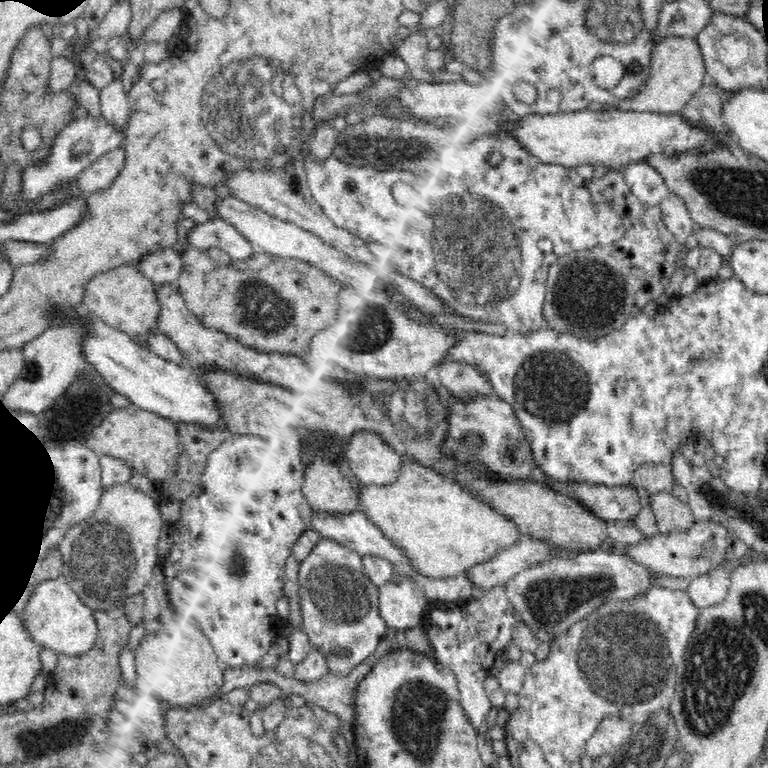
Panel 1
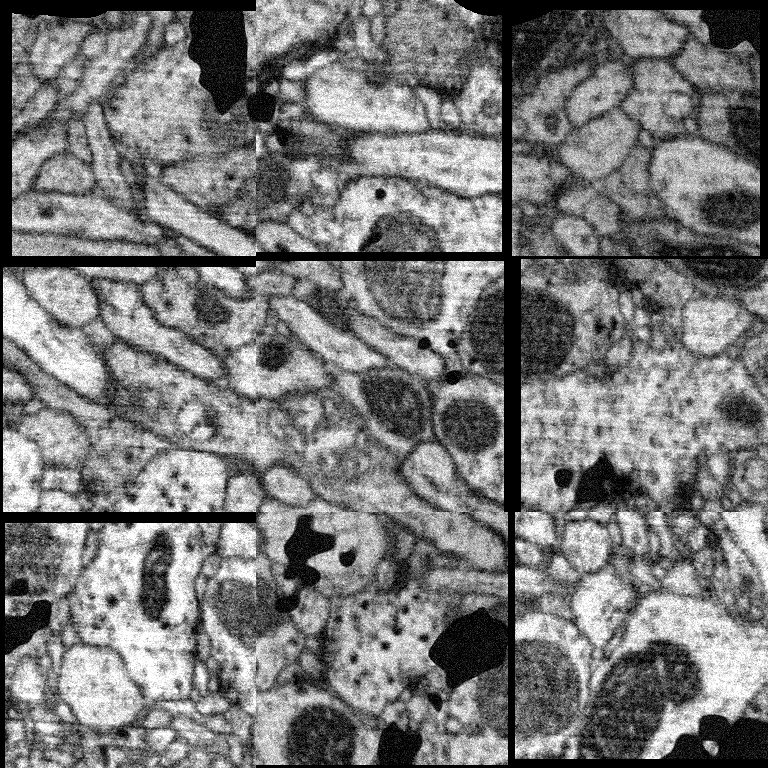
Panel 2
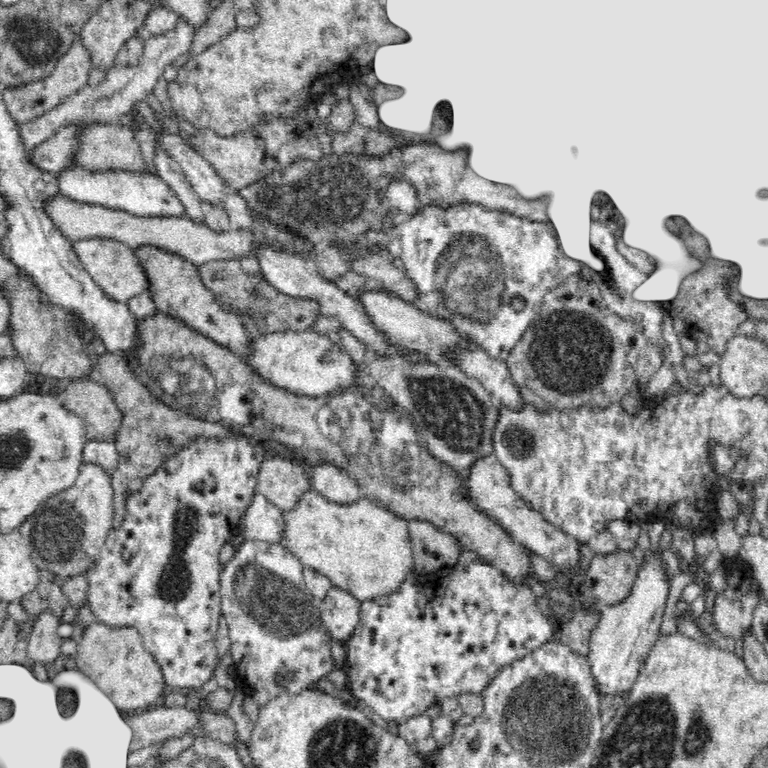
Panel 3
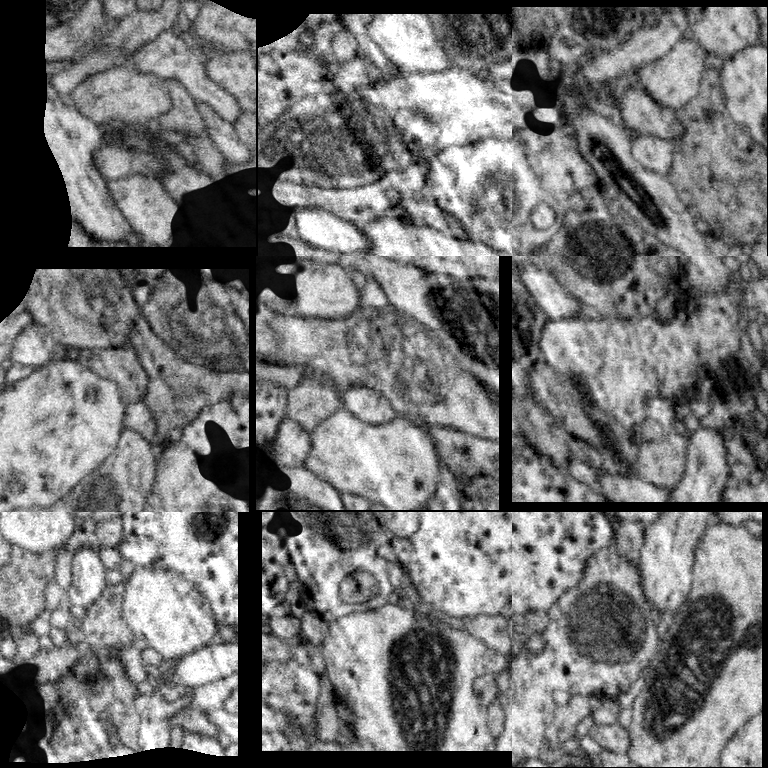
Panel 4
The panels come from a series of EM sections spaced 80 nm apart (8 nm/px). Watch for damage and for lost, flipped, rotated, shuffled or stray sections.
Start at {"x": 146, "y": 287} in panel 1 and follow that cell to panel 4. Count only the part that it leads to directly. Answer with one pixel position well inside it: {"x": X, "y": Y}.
{"x": 144, "y": 200}

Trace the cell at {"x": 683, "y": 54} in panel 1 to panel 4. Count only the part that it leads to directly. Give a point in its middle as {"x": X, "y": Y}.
{"x": 674, "y": 82}

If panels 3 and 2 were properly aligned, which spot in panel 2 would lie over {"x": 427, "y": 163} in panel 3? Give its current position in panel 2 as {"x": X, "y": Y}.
{"x": 352, "y": 149}

